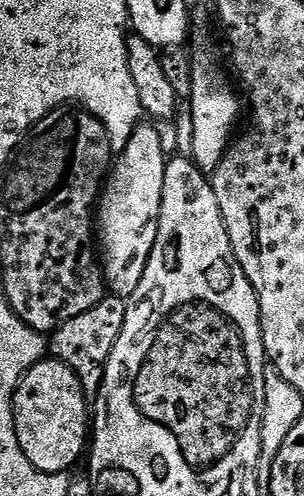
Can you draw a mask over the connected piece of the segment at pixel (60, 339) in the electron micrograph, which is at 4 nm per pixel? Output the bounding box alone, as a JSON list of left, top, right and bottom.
[52,293,126,397]

